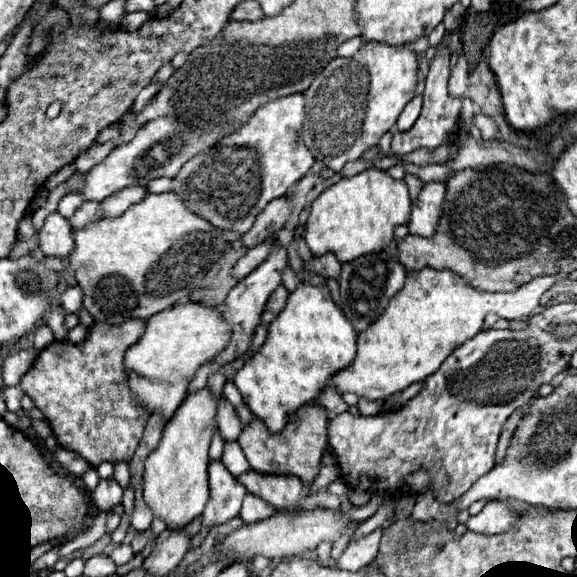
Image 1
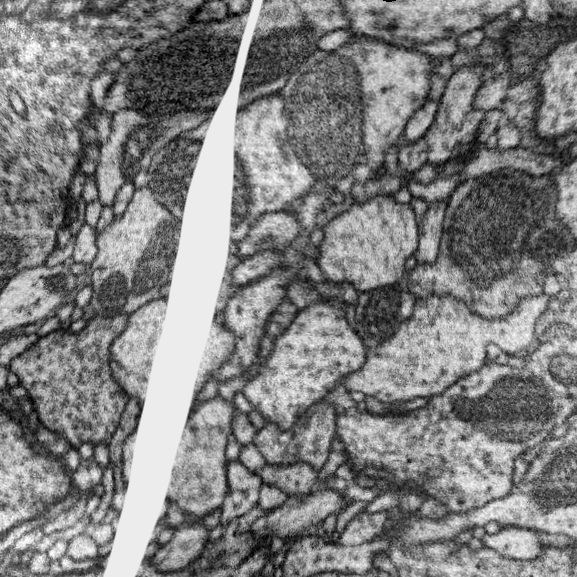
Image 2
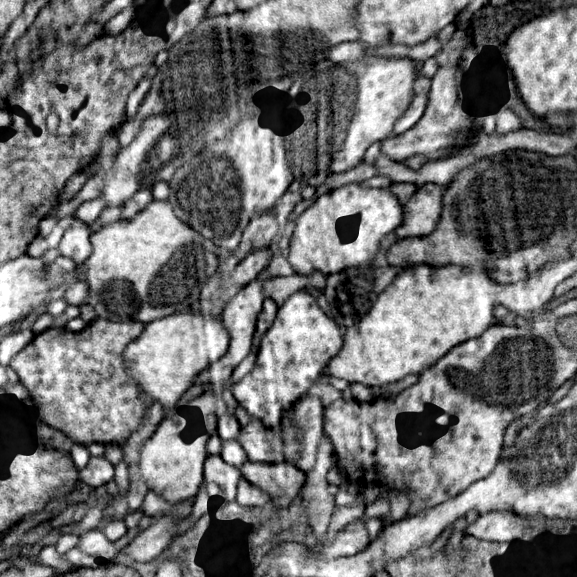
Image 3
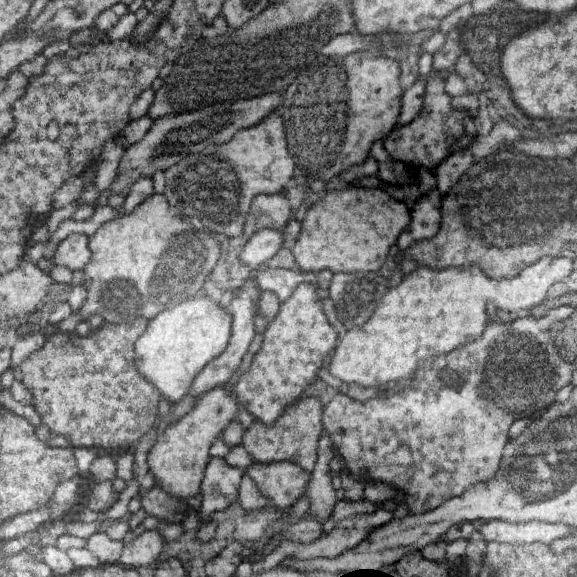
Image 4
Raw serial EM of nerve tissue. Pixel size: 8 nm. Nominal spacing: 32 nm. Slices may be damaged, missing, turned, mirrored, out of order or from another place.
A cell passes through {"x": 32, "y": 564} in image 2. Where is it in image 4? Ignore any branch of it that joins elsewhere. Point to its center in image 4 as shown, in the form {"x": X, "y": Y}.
{"x": 61, "y": 565}

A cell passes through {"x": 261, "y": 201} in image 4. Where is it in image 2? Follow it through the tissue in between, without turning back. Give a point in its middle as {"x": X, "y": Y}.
{"x": 272, "y": 233}

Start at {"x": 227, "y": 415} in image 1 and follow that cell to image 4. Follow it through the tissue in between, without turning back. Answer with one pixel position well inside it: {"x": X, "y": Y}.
{"x": 232, "y": 435}

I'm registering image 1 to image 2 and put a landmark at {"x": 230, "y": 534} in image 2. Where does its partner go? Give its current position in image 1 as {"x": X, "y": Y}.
{"x": 209, "y": 544}

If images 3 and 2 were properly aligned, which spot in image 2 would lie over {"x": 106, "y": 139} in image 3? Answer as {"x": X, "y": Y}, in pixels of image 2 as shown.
{"x": 85, "y": 132}

